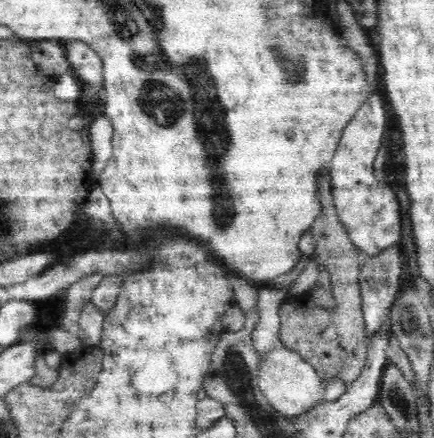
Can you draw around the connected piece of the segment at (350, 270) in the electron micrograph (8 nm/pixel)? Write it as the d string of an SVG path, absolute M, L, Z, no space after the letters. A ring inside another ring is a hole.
M324 167L323 171L319 173L318 193L322 205L322 213L315 219L313 226L310 228L313 237L317 241L317 246L311 260L317 263L318 266L322 265L329 272L335 305L334 308L319 306L315 304L315 300L311 299L309 293L298 296L290 295L288 300L282 302L279 309L280 346L297 352L307 363L310 363L317 370L323 383L327 383L333 380L334 377L339 376L343 380L343 383L348 386L360 376L368 356L368 339L367 332L365 331L366 322L364 321L362 295L358 282L361 271L361 268L359 268L360 250L355 248L355 245L351 242L351 238L349 238L349 234L347 234L347 228L344 228L342 222L339 220L337 209L335 208L335 204L333 204L330 176L329 173L324 173ZM327 327L335 328L335 336L321 337L319 335Z

